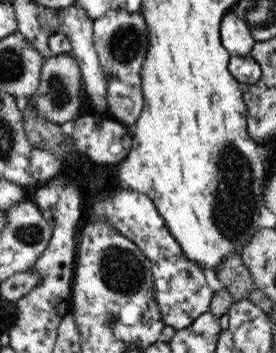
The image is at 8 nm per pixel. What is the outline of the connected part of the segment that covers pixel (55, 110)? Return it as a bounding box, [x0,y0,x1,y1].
[25,52,85,125]

